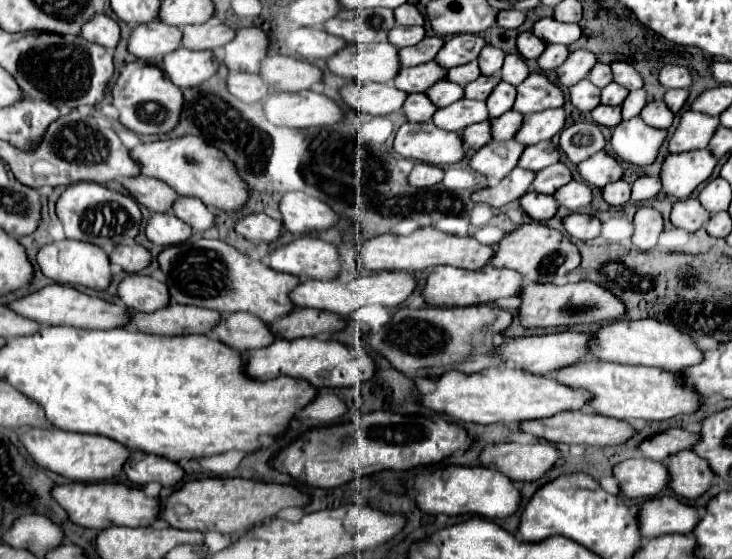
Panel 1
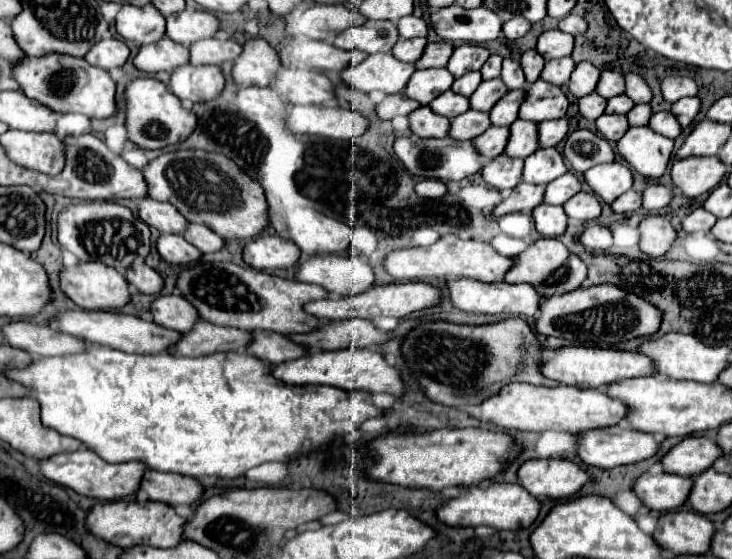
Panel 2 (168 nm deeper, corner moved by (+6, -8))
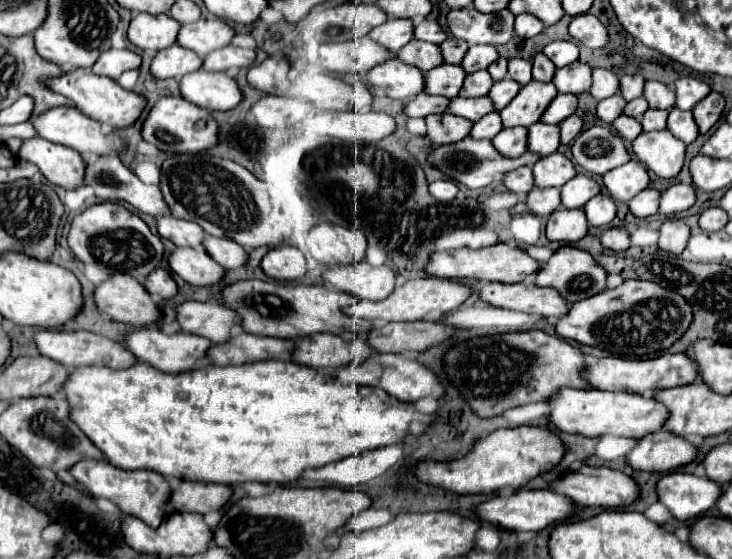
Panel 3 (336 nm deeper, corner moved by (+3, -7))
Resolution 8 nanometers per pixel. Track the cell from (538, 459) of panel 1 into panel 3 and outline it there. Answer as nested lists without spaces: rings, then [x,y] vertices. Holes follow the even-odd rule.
[[[583,465],[579,473],[567,473],[559,481],[555,481],[555,491],[571,497],[579,507],[603,507],[603,509],[617,509],[629,507],[639,499],[639,485],[635,479],[621,471],[613,471],[609,467],[589,467]]]

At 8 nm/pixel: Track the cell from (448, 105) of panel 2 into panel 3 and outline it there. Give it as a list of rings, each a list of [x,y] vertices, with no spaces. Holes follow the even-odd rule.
[[[455,97],[455,99],[451,99],[451,105],[449,105],[449,113],[461,115],[469,121],[479,121],[481,117],[485,117],[487,113],[493,113],[493,111],[495,111],[495,107],[489,97],[477,97],[477,99]]]

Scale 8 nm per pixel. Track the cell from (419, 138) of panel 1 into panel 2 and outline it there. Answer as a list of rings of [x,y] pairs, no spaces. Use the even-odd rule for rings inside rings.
[[[414,134],[400,136],[394,140],[394,154],[402,160],[406,170],[418,178],[436,178],[436,180],[462,180],[482,170],[478,154],[472,142],[460,142],[452,138],[418,138]]]

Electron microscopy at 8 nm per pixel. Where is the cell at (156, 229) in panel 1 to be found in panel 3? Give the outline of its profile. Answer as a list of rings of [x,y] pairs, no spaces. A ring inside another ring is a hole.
[[[177,247],[169,257],[169,265],[181,279],[195,287],[211,287],[225,277],[225,269],[203,249]]]

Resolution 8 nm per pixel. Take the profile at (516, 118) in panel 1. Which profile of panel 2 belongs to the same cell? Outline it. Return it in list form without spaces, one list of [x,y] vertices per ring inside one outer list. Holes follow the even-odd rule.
[[[514,120],[510,126],[510,138],[504,148],[504,154],[512,158],[526,158],[536,150],[538,150],[536,124],[528,120]]]

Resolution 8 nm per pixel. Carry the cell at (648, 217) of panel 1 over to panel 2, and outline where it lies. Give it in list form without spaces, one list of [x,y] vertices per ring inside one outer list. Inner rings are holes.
[[[644,216],[638,224],[640,250],[652,258],[660,258],[676,238],[676,230],[664,216]]]

